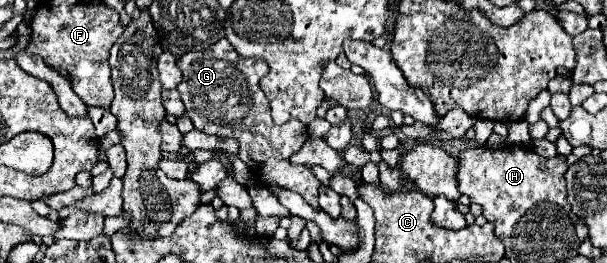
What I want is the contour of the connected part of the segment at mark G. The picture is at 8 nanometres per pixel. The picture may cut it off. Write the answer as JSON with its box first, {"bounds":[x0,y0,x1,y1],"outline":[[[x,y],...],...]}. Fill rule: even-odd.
{"bounds":[177,38,321,210],"outline":[[[223,38],[209,50],[179,56],[179,68],[183,72],[183,82],[177,90],[187,108],[185,114],[193,120],[195,128],[219,138],[235,138],[239,142],[237,156],[263,184],[293,190],[301,194],[307,204],[319,210],[317,190],[321,184],[313,170],[289,162],[291,154],[295,154],[309,138],[309,130],[299,120],[291,120],[283,126],[273,124],[269,102],[259,88],[259,80],[269,72],[265,60],[239,56]]]}

